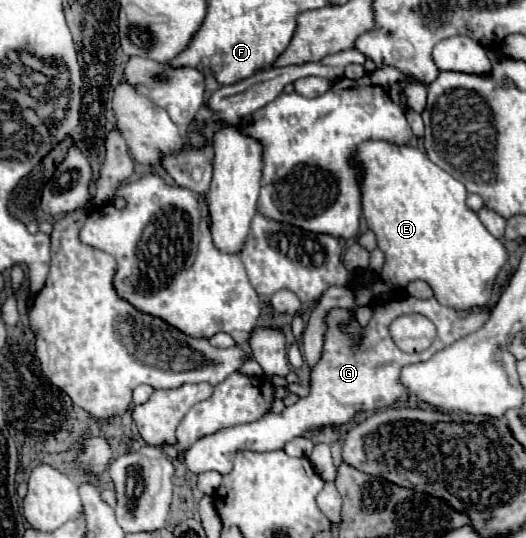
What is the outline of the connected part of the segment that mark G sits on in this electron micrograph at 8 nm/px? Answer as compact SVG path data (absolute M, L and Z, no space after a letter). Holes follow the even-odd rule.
M413 296L391 298L387 302L379 300L377 304L373 302L371 310L373 310L373 318L363 328L363 334L347 334L347 332L343 332L341 326L355 322L355 310L331 308L325 318L327 332L325 332L323 352L321 352L321 358L317 360L317 364L311 368L309 394L305 398L299 398L293 406L287 406L281 414L267 412L267 416L263 416L263 420L255 420L251 424L239 424L239 426L231 426L231 428L221 428L215 434L203 436L183 454L187 468L193 474L201 474L207 470L217 470L221 474L229 474L233 468L233 456L239 450L251 450L251 452L281 450L289 440L301 436L305 430L323 428L329 424L345 424L357 412L373 412L377 408L395 404L397 400L407 396L407 390L399 382L399 372L403 366L429 360L441 348L479 330L489 318L489 314L481 312L481 310L457 316L457 312L453 308L439 304L435 298L419 300ZM413 312L427 316L437 328L435 342L419 354L407 354L407 352L399 350L389 336L389 324L397 316L413 314Z

